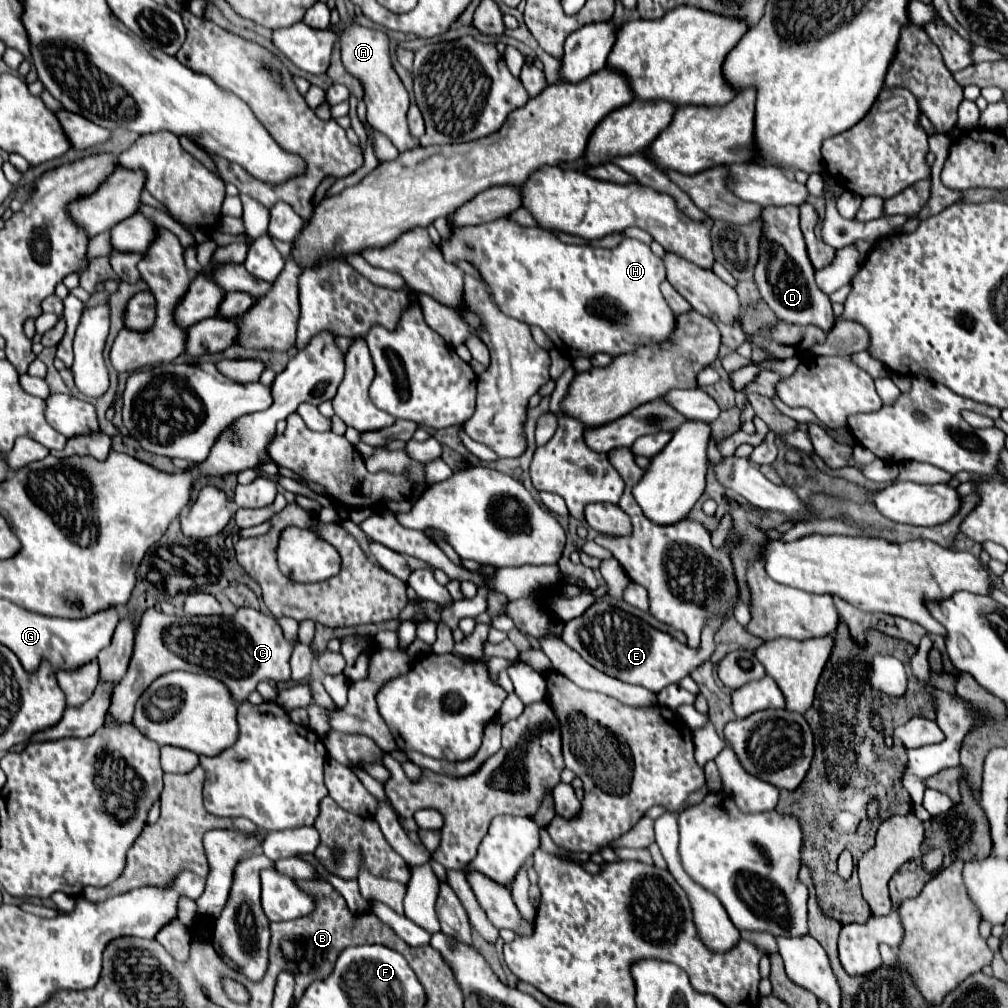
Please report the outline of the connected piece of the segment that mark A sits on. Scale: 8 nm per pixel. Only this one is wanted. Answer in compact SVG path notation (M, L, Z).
M352 23L340 33L340 51L342 51L342 63L346 71L362 83L364 103L368 107L368 123L374 125L376 131L388 135L392 143L398 147L398 151L418 147L418 141L414 141L408 131L406 111L408 111L410 99L408 99L406 87L402 85L398 73L392 67L388 35L384 31L368 29L368 27L362 27L360 23Z

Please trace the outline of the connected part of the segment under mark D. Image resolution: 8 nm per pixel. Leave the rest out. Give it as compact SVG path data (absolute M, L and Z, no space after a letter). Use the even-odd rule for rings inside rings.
M766 207L762 211L764 233L760 243L760 261L754 271L756 285L760 289L762 299L770 305L778 319L796 325L818 325L824 331L834 327L832 303L826 293L818 289L814 279L814 267L810 265L810 257L806 253L806 243L798 225L798 207Z

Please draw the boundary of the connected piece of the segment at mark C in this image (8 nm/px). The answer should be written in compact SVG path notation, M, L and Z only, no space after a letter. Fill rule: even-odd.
M146 609L140 617L134 637L134 653L128 673L114 687L114 699L110 713L120 721L132 721L134 705L138 697L156 681L162 673L184 669L194 673L214 675L230 689L232 697L242 703L260 681L286 681L290 679L290 653L292 645L284 639L282 629L272 615L264 615L254 609L238 609L234 619L216 617L176 617L164 615L156 609Z

